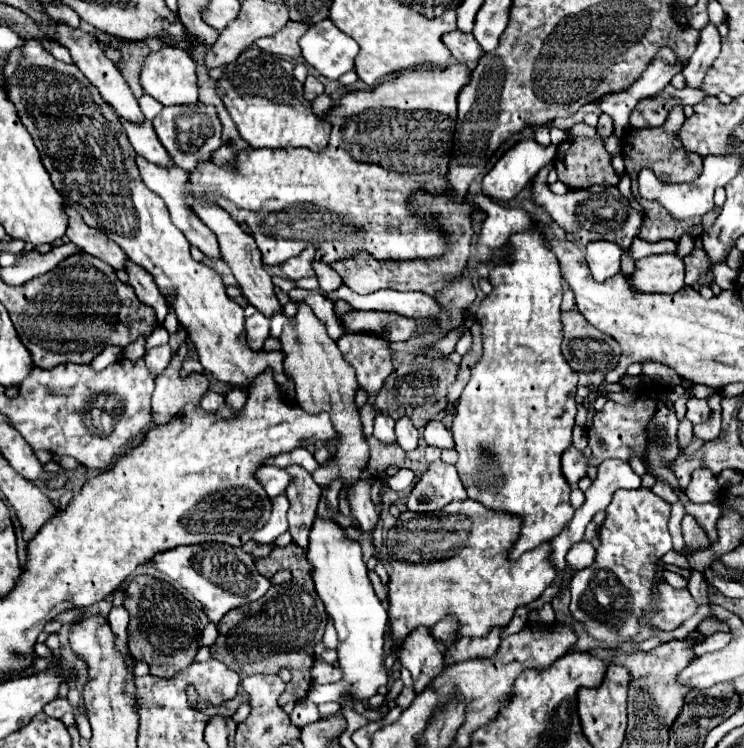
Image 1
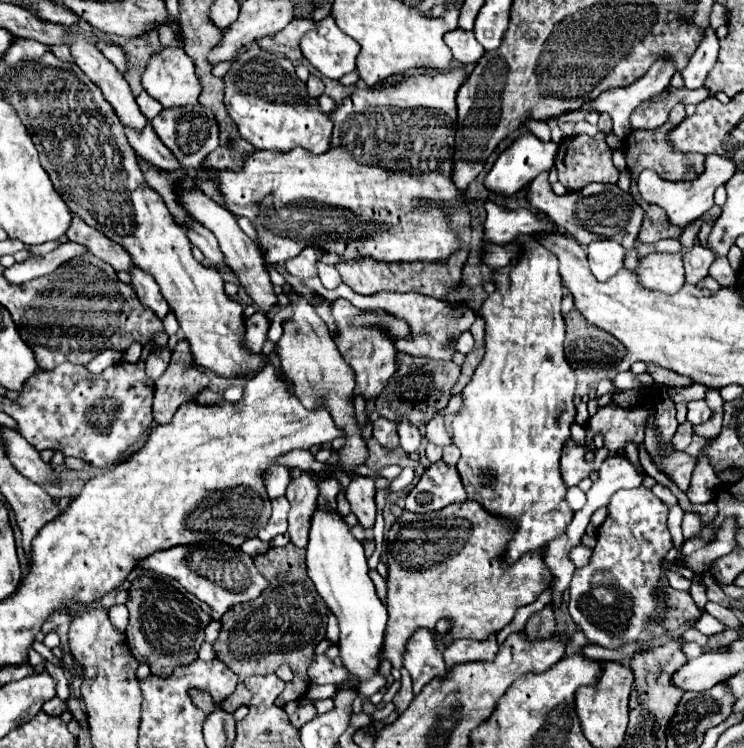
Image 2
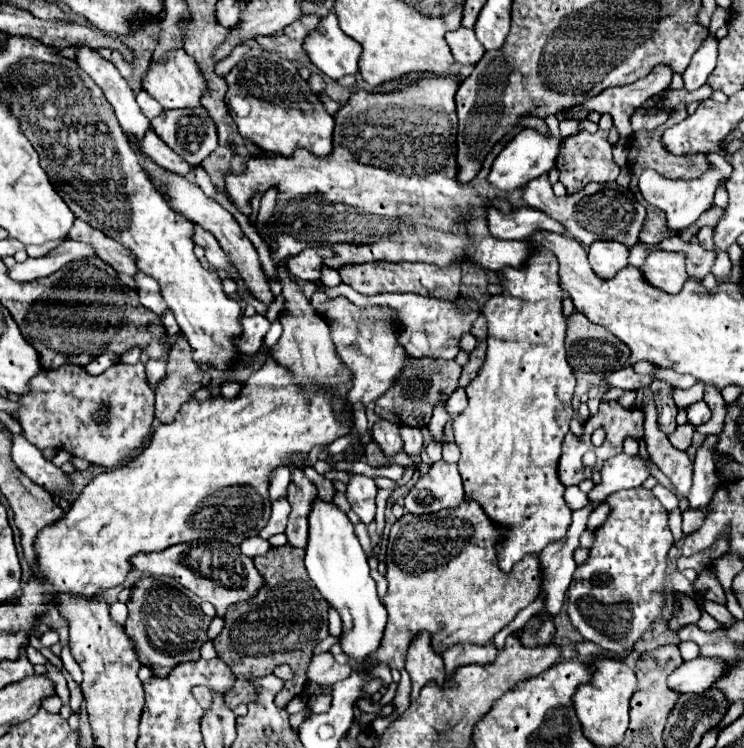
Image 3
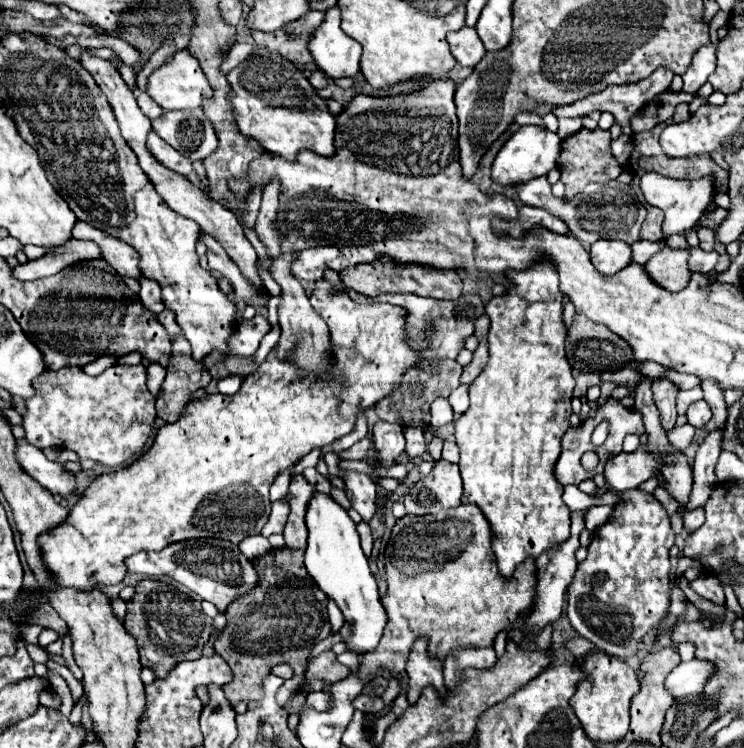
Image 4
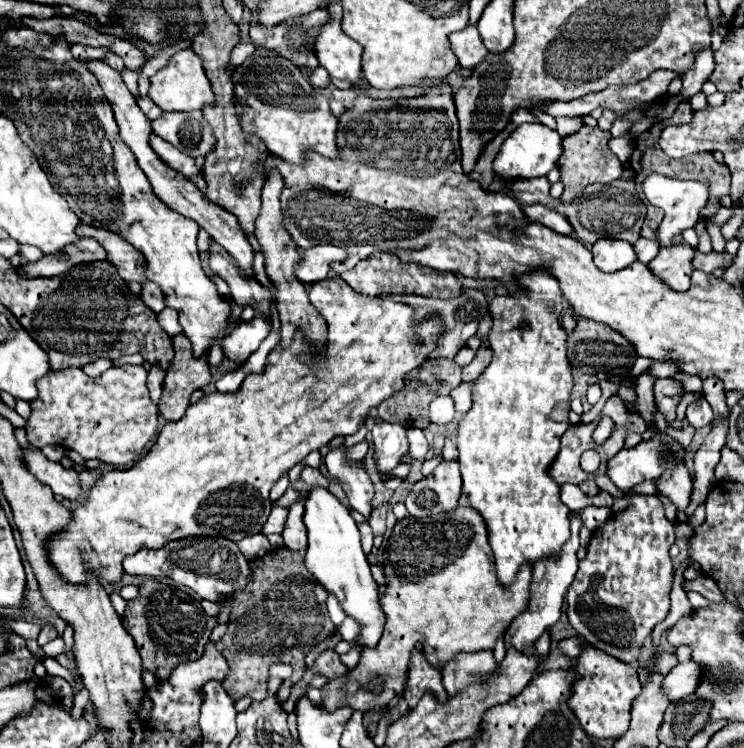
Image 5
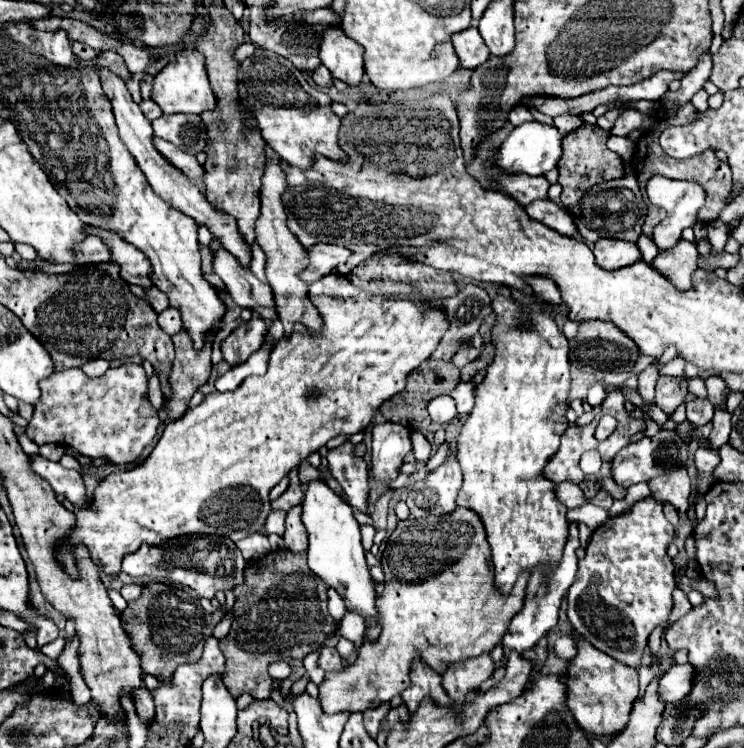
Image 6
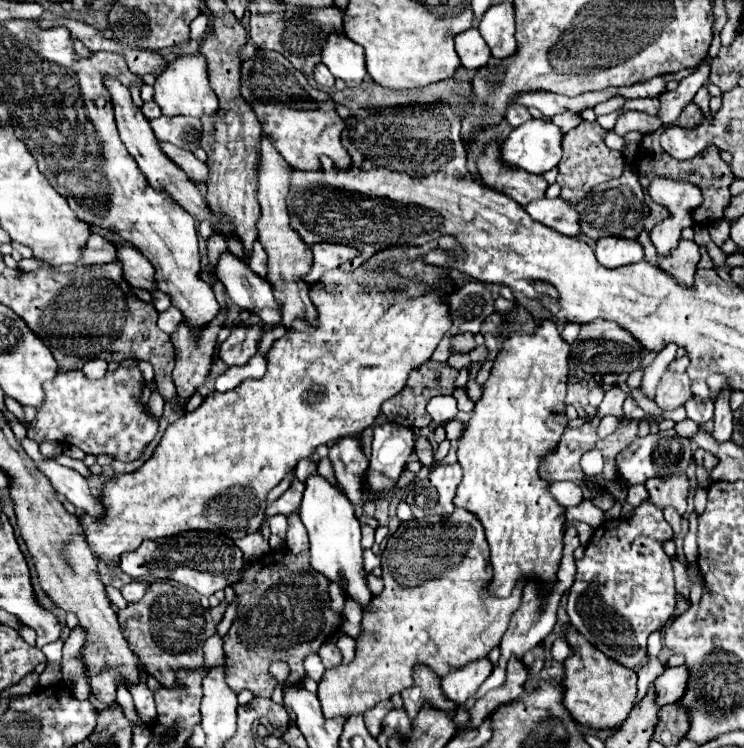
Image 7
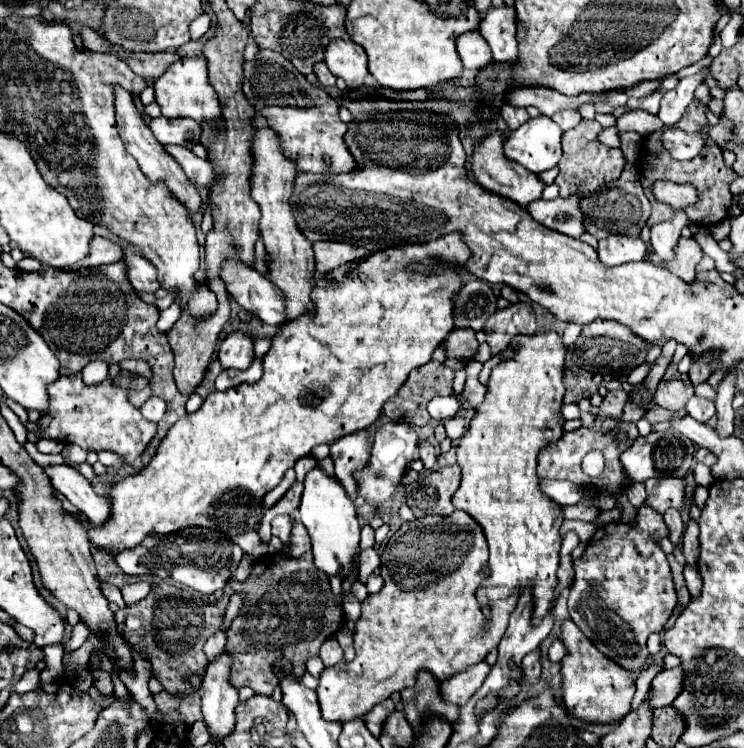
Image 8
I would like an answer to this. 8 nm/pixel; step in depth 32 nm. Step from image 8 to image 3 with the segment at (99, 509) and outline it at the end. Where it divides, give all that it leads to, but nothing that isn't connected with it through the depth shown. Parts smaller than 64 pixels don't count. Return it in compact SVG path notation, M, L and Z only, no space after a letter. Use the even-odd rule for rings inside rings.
M12 434L12 460L18 466L18 470L22 474L26 474L32 482L52 490L52 488L64 488L68 484L66 474L54 466L52 462L44 460L42 452L32 448L32 444L28 444L28 440L24 440L24 436Z

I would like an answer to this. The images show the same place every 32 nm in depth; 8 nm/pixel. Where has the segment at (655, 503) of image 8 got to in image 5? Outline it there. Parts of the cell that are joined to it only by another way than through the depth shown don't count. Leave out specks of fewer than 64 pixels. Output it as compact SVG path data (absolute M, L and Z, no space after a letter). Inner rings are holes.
M680 462L674 470L666 470L656 480L656 490L668 496L678 506L678 510L686 510L690 502L690 492L692 492L692 476L686 464Z

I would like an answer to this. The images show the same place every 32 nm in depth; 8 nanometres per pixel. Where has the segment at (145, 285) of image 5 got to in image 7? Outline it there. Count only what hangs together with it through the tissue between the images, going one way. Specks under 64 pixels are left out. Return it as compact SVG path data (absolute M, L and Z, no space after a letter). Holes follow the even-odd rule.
M156 288L156 290L152 290L150 294L152 294L152 306L154 306L158 312L164 312L166 308L170 308L170 300L168 300L168 296L166 296L164 292L160 292L160 290Z

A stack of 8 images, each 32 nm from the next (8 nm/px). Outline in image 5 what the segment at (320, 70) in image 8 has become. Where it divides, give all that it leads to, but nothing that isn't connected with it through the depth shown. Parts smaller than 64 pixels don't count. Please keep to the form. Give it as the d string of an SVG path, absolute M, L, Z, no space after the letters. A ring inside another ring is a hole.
M316 68L316 70L312 72L312 76L310 76L310 82L312 82L312 86L316 86L316 88L326 88L326 86L330 84L330 76L324 72L324 68Z

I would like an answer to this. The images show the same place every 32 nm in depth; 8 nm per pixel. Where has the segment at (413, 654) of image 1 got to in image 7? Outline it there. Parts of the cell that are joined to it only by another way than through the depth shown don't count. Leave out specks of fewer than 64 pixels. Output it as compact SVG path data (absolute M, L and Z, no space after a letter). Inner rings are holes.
M416 664L412 678L414 684L402 692L404 708L412 720L418 714L418 708L422 708L422 704L432 704L440 710L446 710L450 716L454 714L456 704L446 698L446 694L440 688L440 678L428 666Z

